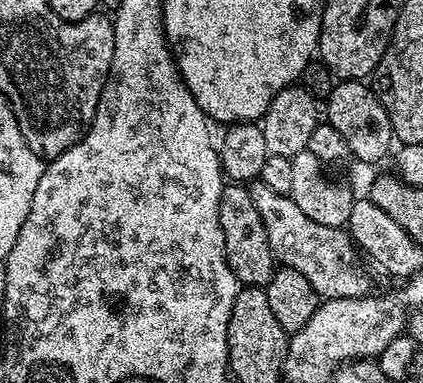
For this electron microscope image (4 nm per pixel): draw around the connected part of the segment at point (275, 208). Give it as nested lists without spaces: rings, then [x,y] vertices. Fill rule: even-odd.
[[[262,178],[250,181],[253,206],[257,206],[257,214],[261,214],[261,222],[265,222],[265,230],[269,238],[271,253],[282,267],[297,270],[309,281],[309,286],[317,290],[323,300],[337,298],[359,299],[372,291],[371,280],[363,273],[363,268],[351,257],[353,245],[350,235],[343,228],[321,226],[321,222],[313,222],[313,218],[305,218],[305,214],[297,207],[288,194],[277,194],[277,190],[269,190]]]

